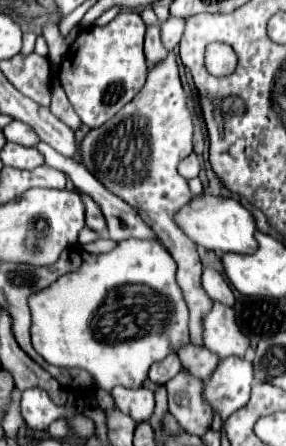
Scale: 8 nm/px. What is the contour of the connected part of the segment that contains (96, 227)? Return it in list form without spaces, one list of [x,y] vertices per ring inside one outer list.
[[[81,193],[81,199],[83,199],[83,205],[85,205],[85,225],[97,233],[105,233],[105,217],[103,213],[99,211],[99,205],[93,203],[93,199],[89,195],[83,195]]]

